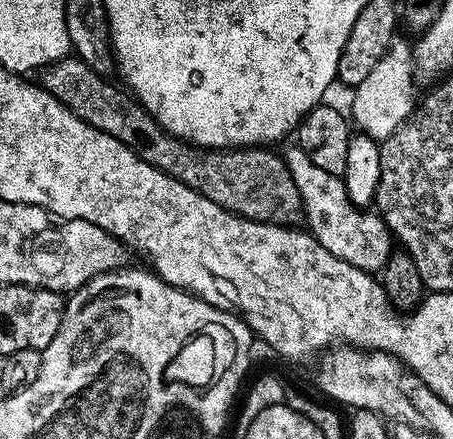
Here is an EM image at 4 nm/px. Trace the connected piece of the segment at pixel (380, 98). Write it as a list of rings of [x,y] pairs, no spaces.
[[[402,39],[395,40],[390,50],[380,59],[380,63],[376,63],[374,70],[369,73],[368,79],[364,79],[364,83],[360,83],[353,90],[354,106],[348,109],[348,113],[352,118],[353,124],[356,126],[357,132],[379,143],[385,141],[387,137],[391,137],[391,135],[414,113],[416,108],[416,97],[414,101],[414,85],[416,86],[416,78],[414,54],[411,46],[409,44],[406,46],[405,43],[402,42]]]

